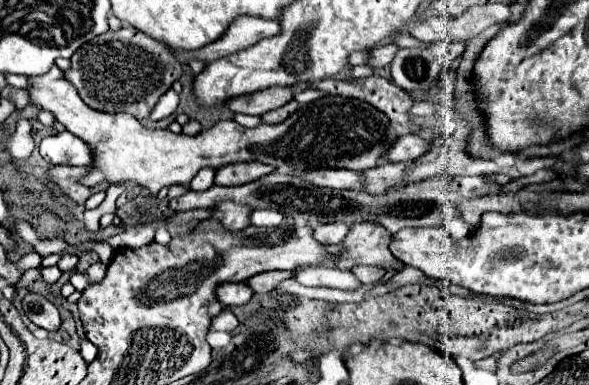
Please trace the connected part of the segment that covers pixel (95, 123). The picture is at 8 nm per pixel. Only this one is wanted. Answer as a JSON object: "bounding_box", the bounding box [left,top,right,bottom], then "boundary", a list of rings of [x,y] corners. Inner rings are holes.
{"bounding_box":[27,66,397,194],"boundary":[[[57,66],[43,76],[29,78],[27,90],[31,94],[31,102],[39,102],[41,108],[49,110],[55,120],[91,148],[93,162],[89,164],[89,172],[81,178],[83,186],[97,186],[101,182],[133,182],[149,188],[151,194],[157,194],[163,186],[189,184],[205,166],[221,168],[249,160],[271,164],[277,170],[283,170],[285,164],[285,170],[293,174],[301,174],[307,168],[327,166],[363,172],[367,168],[375,168],[389,144],[397,140],[397,134],[383,112],[377,112],[377,108],[363,100],[345,96],[319,98],[301,106],[293,116],[275,126],[261,124],[257,128],[243,128],[235,120],[221,120],[197,136],[185,136],[169,130],[149,130],[129,114],[105,114],[89,108],[79,98],[77,88],[65,80],[63,70]]]}

